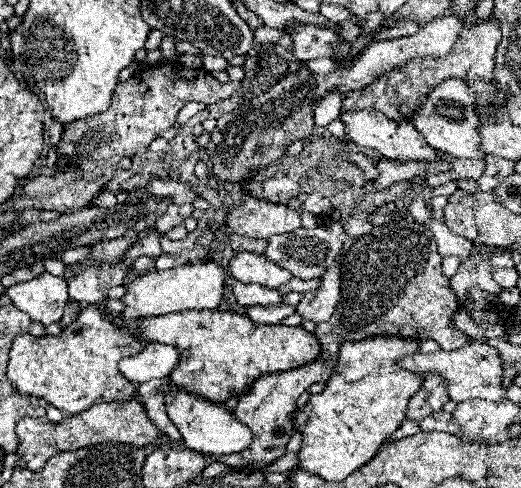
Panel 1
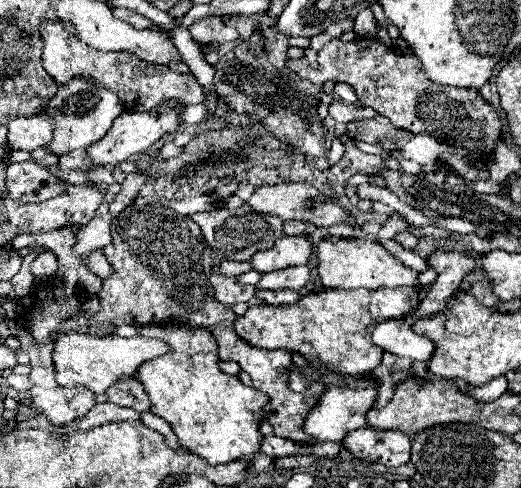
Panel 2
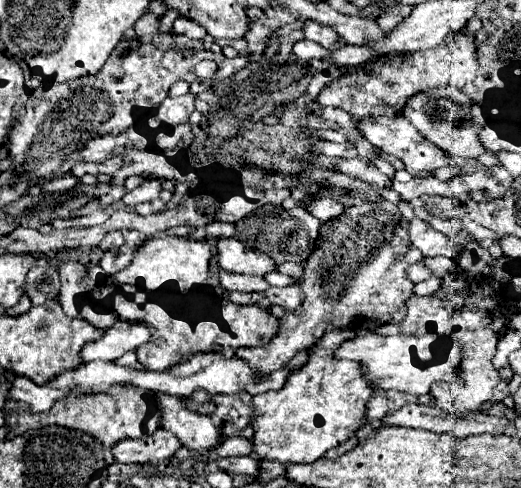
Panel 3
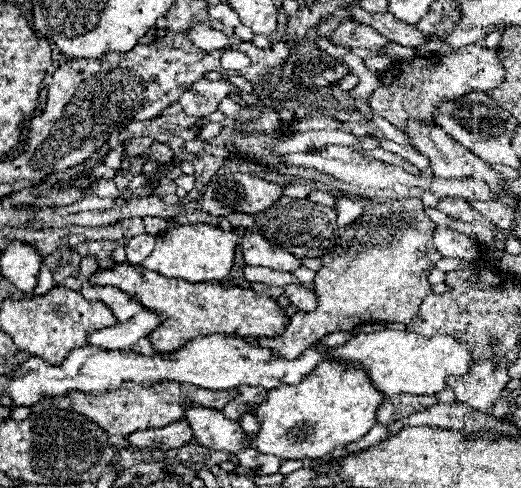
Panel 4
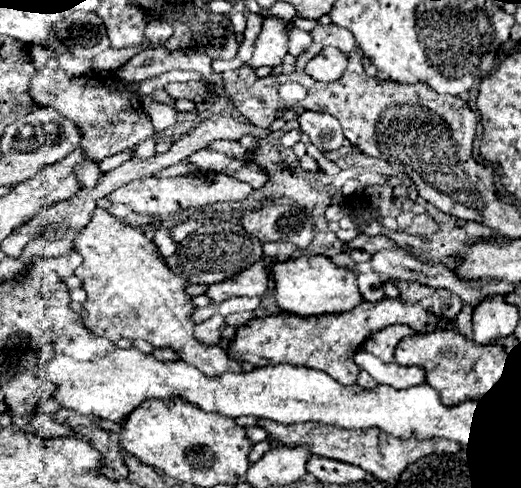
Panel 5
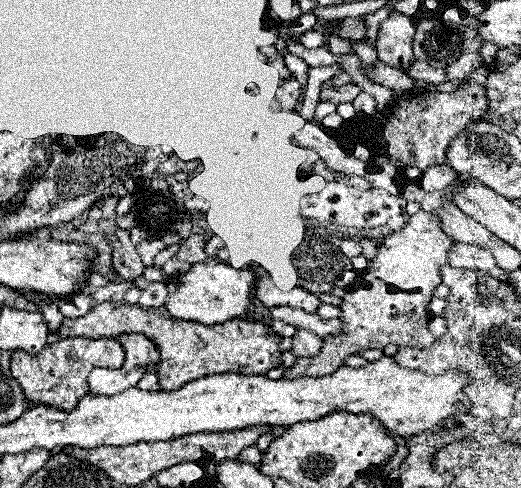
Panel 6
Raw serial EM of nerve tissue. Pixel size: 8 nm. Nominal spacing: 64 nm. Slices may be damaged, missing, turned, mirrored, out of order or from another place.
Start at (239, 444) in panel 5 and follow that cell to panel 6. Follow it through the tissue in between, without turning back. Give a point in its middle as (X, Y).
(314, 460)

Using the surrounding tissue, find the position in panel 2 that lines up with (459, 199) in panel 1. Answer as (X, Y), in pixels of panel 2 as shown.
(84, 187)

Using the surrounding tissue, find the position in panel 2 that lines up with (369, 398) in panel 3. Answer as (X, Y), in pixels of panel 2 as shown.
(151, 398)

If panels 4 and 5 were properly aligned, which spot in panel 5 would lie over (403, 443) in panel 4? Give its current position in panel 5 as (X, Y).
(97, 460)

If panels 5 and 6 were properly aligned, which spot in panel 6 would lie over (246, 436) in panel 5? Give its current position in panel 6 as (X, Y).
(271, 443)

